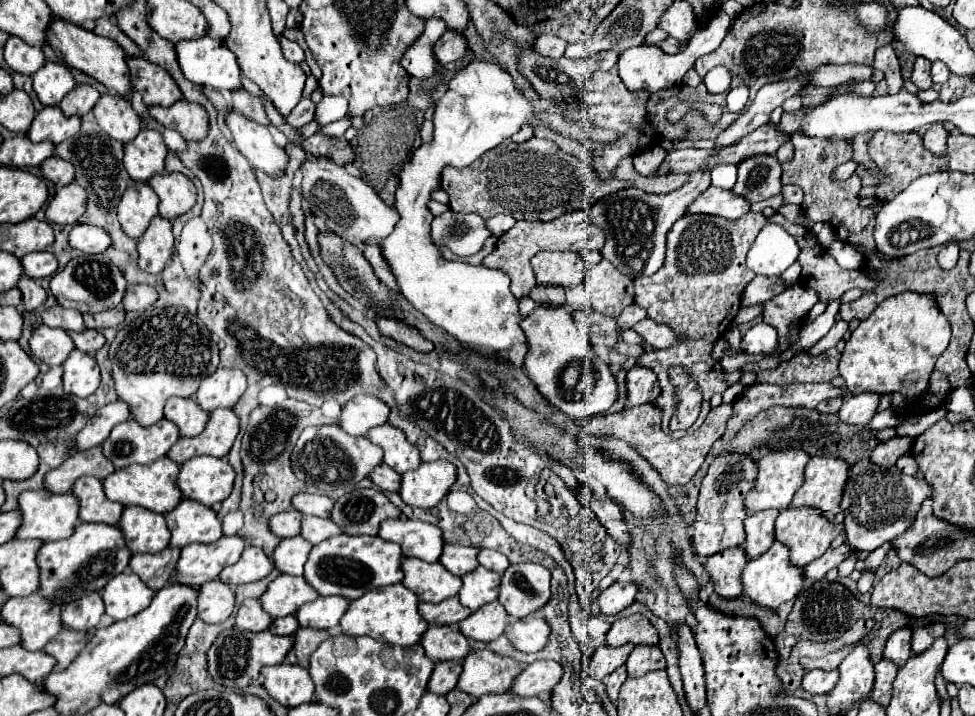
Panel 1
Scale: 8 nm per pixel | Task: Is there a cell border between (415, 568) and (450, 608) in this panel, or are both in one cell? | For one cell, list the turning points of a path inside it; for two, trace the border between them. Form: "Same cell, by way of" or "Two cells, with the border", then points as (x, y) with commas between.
Two cells, with the border (419, 601), (438, 603), (442, 602), (442, 600), (446, 600), (446, 598), (457, 596)

